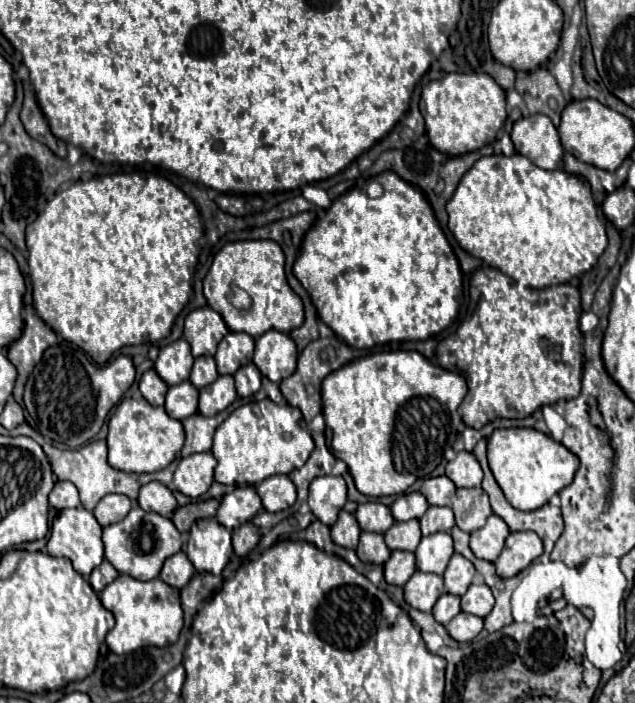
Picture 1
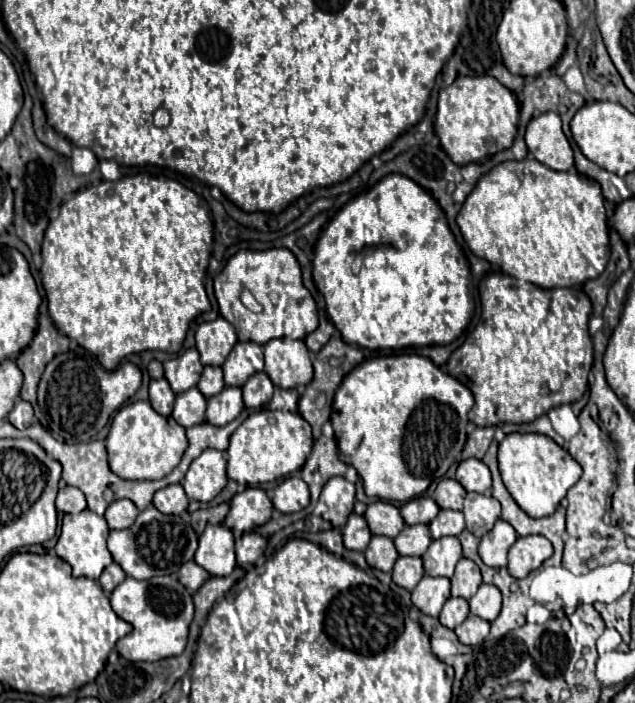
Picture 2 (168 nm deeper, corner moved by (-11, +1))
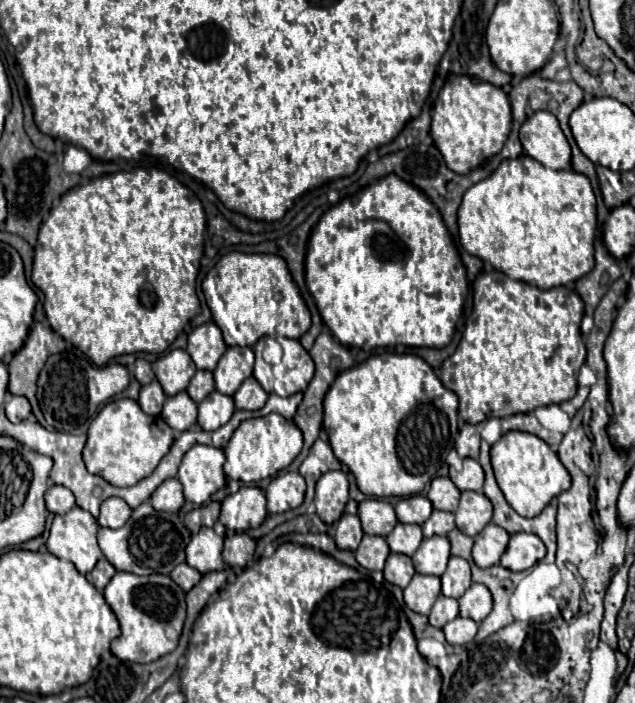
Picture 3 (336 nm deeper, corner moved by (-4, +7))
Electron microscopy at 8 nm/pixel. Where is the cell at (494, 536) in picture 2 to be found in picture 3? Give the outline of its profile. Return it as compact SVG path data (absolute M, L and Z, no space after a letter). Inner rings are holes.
M488 523L476 537L472 547L472 557L478 567L492 567L500 563L500 555L506 551L508 545L508 531L500 529L496 523Z

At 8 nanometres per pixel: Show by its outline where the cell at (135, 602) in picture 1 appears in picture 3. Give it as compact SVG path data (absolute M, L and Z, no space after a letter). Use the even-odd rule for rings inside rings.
M116 573L104 589L104 599L122 627L122 635L112 641L112 653L120 661L150 663L176 649L186 619L186 601L184 591L168 575L152 573L140 577L134 573Z

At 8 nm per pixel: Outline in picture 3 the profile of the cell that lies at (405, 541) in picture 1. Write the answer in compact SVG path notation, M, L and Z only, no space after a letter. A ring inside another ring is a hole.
M398 523L394 527L394 531L386 537L386 541L388 541L388 547L392 553L412 555L422 541L422 529L420 529L420 525Z

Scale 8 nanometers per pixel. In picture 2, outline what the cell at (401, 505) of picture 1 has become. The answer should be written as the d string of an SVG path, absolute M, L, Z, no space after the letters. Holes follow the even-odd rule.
M415 497L401 507L401 515L407 525L417 525L417 523L427 525L437 517L437 513L439 513L439 507L429 497Z

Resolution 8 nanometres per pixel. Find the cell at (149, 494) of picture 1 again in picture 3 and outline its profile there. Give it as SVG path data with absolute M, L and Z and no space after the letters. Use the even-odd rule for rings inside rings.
M168 479L164 481L150 497L150 503L156 511L166 511L166 513L176 513L184 505L184 495L182 495L182 485L178 479Z

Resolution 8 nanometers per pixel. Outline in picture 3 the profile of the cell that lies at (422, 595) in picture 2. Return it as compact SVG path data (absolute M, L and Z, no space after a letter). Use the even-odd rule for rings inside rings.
M416 573L410 581L410 585L404 589L406 605L420 615L430 613L438 595L440 595L440 577L434 577L434 575Z

